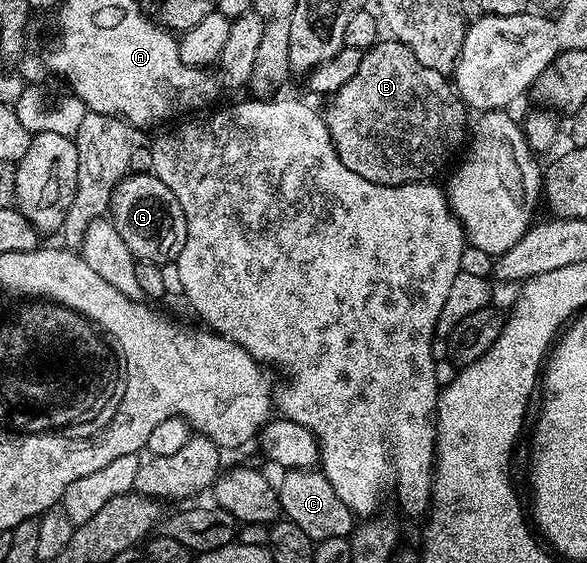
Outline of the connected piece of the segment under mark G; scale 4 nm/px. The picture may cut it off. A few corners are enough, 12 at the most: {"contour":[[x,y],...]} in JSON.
{"contour":[[132,171],[109,216],[136,261],[179,259],[187,237],[177,194]]}

